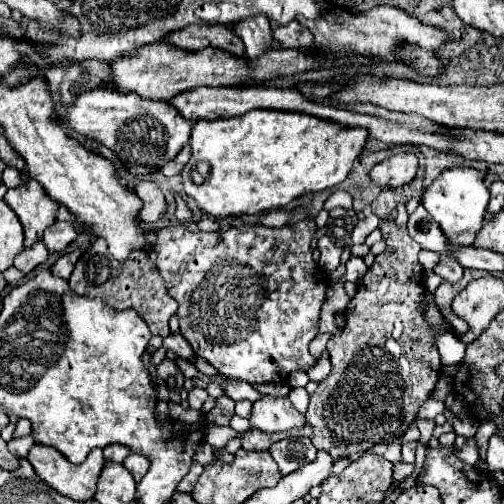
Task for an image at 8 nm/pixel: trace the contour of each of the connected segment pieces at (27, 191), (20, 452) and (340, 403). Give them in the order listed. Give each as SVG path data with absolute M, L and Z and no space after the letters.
M28 179L16 189L8 189L4 201L12 207L24 227L24 245L30 247L34 241L42 239L46 227L56 221L58 203L52 203L44 189L34 179Z
M28 435L18 439L12 439L7 443L9 451L17 457L26 457L34 439Z
M382 221L380 229L388 247L358 283L358 291L344 311L344 333L328 341L332 371L324 379L324 387L320 383L310 395L304 427L280 433L264 433L260 429L236 433L232 427L212 425L206 429L206 443L224 447L230 439L240 437L242 449L264 451L288 435L304 435L316 449L332 451L340 459L364 453L368 445L398 441L404 435L438 381L440 355L436 355L432 327L418 311L418 297L424 291L424 275L418 263L420 245L394 221Z

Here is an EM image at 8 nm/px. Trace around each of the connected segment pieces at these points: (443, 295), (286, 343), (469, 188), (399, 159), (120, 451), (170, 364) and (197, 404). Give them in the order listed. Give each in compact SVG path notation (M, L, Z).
M464 269L464 277L458 281L458 283L448 283L448 281L442 281L440 285L438 285L438 289L434 291L434 299L436 299L436 305L438 305L438 309L442 311L442 315L446 317L446 321L454 327L454 333L460 333L462 329L460 329L460 319L452 313L452 309L450 309L450 303L452 303L452 299L466 287L466 283L468 281L472 281L472 277L482 277L484 273L482 271L478 271L478 269Z
M304 219L304 221L298 221L294 225L286 225L286 227L278 227L278 229L272 229L272 227L264 227L264 225L250 225L250 227L244 227L244 229L238 229L238 227L232 227L232 229L222 229L218 233L204 233L204 231L198 231L198 233L192 233L188 231L186 227L182 225L174 225L174 227L166 227L166 229L160 229L156 233L156 243L152 247L152 251L156 253L156 267L168 287L168 293L170 297L174 297L178 301L178 321L180 321L180 333L182 337L192 345L194 349L194 355L196 357L202 357L206 359L212 367L218 369L218 373L222 375L228 375L228 377L234 377L234 379L242 379L247 383L279 383L288 381L288 371L292 369L294 371L308 371L310 367L316 365L316 357L310 355L310 341L318 335L318 321L320 321L320 309L322 309L322 299L326 301L326 293L328 293L328 287L330 287L330 277L326 271L322 271L318 267L318 263L312 259L312 237L314 233L318 231L318 225L314 219Z
M470 167L446 169L442 175L438 175L438 179L430 187L426 187L422 195L422 205L440 225L448 241L448 247L454 251L472 243L472 239L476 237L476 231L480 231L480 227L484 225L484 213L486 213L488 201L490 201L490 195L484 183L484 173Z
M398 153L374 165L374 169L370 171L370 177L378 185L402 187L416 177L416 171L418 171L418 157L414 153Z
M118 443L104 447L104 459L114 461L114 463L122 463L130 453L132 453L130 447L124 447L124 445L118 445Z
M164 359L158 367L156 367L156 371L158 371L158 375L162 377L162 379L168 379L168 377L176 377L178 373L180 373L180 369L176 367L176 363L174 361L170 361L170 359Z
M194 387L188 393L189 406L196 410L201 410L204 401L208 398L208 393L205 389Z

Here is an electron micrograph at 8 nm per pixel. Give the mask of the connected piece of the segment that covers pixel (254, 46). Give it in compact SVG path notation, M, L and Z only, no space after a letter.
M246 19L244 23L236 23L234 31L244 39L246 55L250 59L258 59L272 49L274 37L268 19Z

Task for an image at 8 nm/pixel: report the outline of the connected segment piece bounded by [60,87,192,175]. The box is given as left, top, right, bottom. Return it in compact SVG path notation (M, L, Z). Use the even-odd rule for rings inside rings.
M112 87L82 93L70 111L60 113L60 119L66 121L70 129L112 149L124 167L136 175L152 173L166 161L174 159L188 143L192 131L192 123L168 101L148 101L134 93L120 93Z

